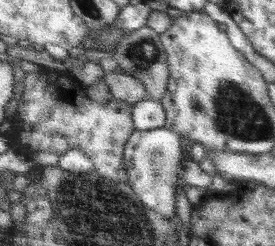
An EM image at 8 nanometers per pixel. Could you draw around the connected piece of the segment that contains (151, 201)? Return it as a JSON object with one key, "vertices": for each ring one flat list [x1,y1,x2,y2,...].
{"vertices":[[165,126,148,131,135,129,124,146,124,169,128,175,127,184,148,208,152,208,154,212,168,219,177,215,176,194,182,188,186,186,208,188,213,178,192,160,191,155,187,156,187,162,180,162,180,147,182,147,180,138,180,135]]}

